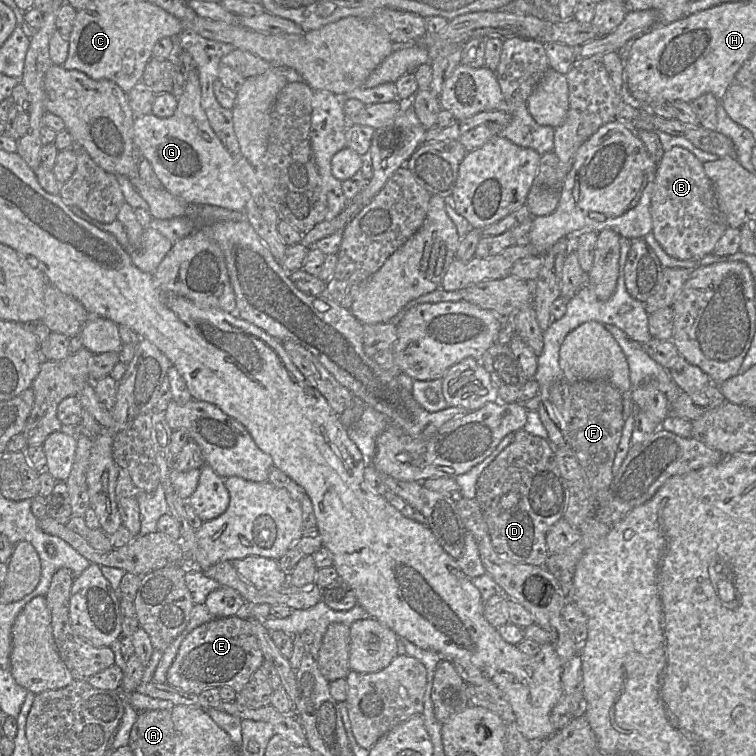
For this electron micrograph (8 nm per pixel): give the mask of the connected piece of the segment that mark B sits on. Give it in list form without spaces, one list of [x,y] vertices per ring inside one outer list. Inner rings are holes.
[[[673,147],[664,152],[653,182],[649,211],[655,239],[669,256],[679,260],[701,260],[713,253],[716,243],[728,228],[718,208],[713,183],[706,175],[703,164],[682,147]]]

